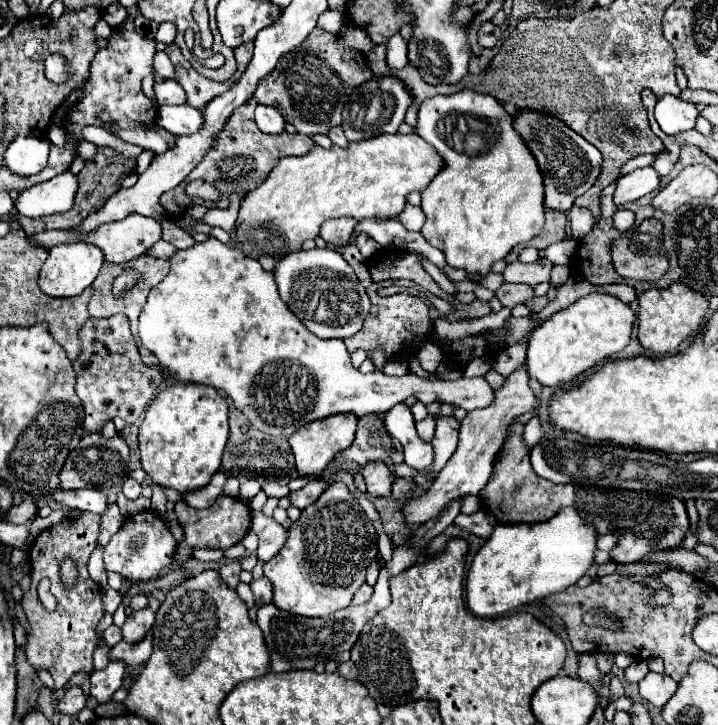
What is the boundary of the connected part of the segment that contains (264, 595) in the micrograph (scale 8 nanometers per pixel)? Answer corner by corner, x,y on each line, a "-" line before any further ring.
262,576
258,580
252,580
250,588
252,588
254,596
256,596
256,602
253,608
249,610
249,617
251,620
256,621
258,606
262,602
272,602
272,584
270,584
270,580
266,576

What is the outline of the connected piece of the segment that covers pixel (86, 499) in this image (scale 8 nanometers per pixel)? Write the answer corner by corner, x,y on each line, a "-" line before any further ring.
84,488
84,490
72,490
72,492
58,492
54,496
50,496
50,500
56,500
60,504
64,504
66,508
80,508
80,510
88,510
92,514
102,516
102,512
106,512
108,508
108,496
100,490
100,488

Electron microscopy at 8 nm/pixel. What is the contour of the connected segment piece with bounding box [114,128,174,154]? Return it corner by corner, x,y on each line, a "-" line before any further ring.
140,128
138,130
122,130
122,132
116,132
114,136
128,144
136,144
144,150
152,150
156,154
166,152
168,142
174,140
174,134
166,132
164,128
160,128
160,130
140,130

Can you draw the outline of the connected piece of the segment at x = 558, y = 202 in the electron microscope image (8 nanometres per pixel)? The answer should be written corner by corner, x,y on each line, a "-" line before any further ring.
518,108
514,116
514,130
522,134
524,144
528,144
532,156
538,162
544,178
544,204
552,210
568,212
574,200
588,192
594,180
600,176
602,154
598,152
598,148
590,146
588,140
578,136
568,124
562,124
562,120
544,112

